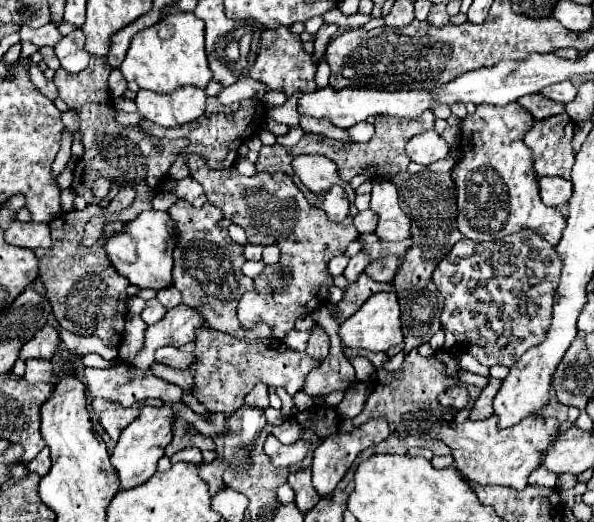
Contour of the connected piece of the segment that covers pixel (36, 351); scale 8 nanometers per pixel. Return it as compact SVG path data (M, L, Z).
M45 326L29 342L23 344L23 348L19 352L19 358L21 360L29 360L29 358L45 358L45 360L49 360L55 354L57 344L59 344L57 330L51 328L51 326Z

